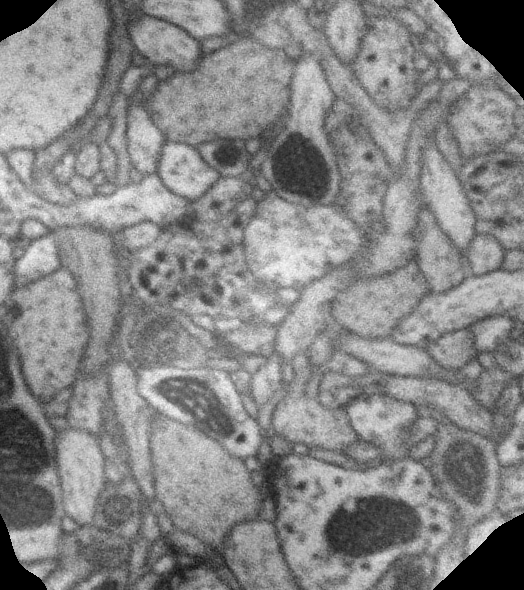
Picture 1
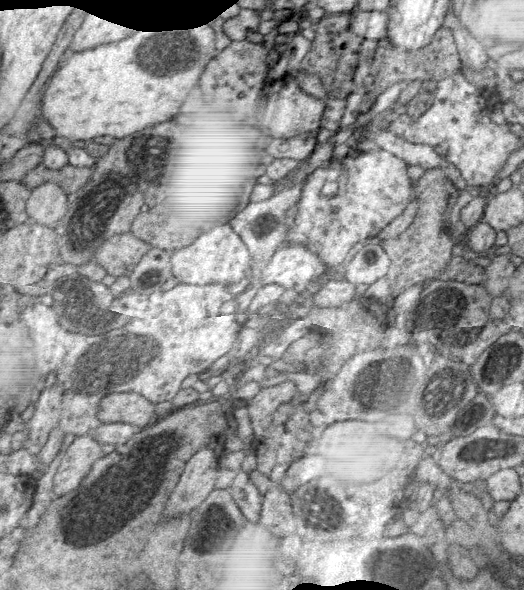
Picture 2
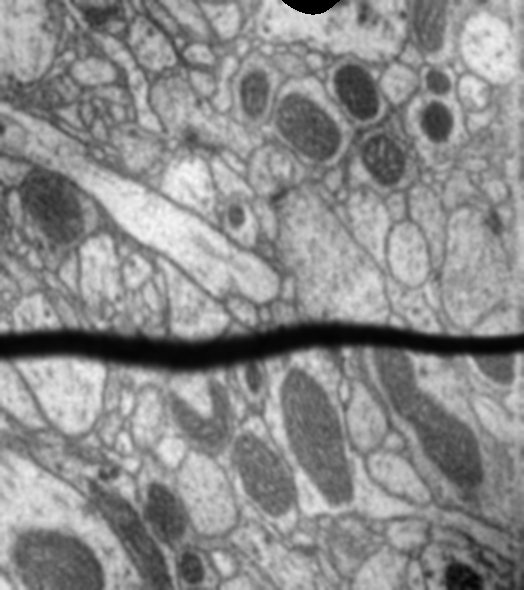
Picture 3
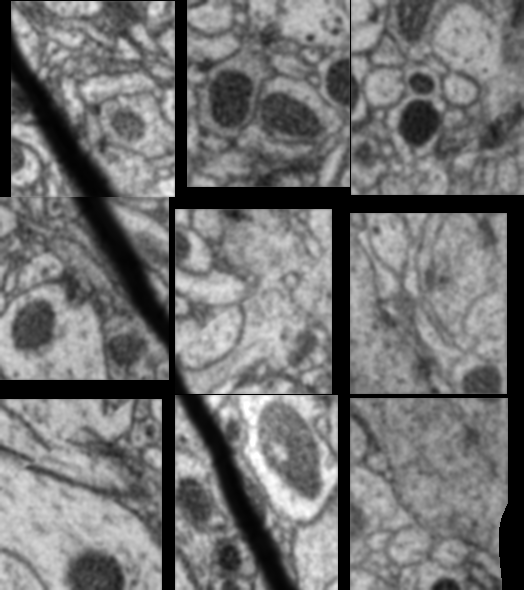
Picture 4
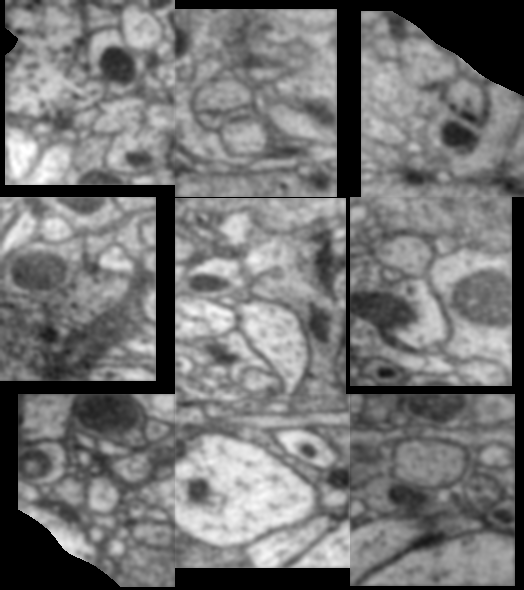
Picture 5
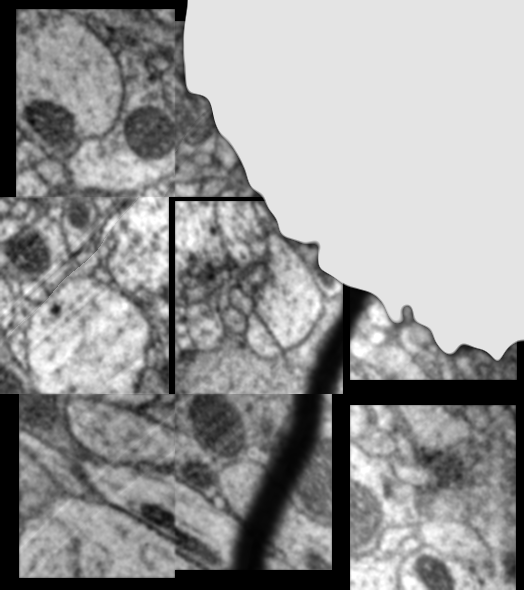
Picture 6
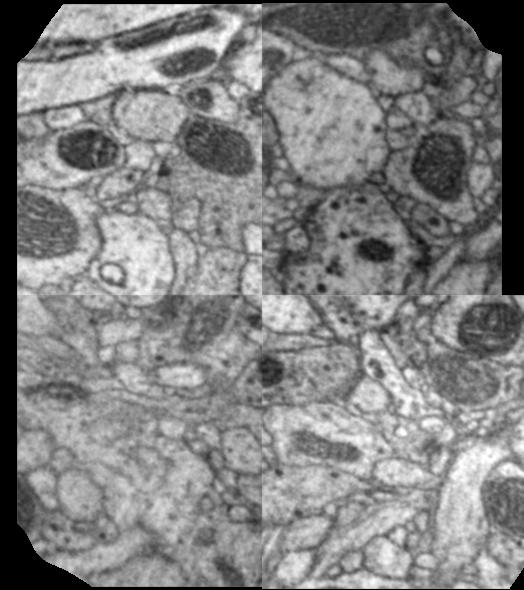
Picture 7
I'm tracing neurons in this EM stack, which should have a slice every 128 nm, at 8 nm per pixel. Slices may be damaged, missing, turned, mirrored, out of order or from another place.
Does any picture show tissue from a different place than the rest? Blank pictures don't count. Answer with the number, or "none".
1

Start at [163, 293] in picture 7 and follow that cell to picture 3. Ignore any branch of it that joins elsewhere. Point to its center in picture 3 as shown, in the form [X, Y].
[302, 365]

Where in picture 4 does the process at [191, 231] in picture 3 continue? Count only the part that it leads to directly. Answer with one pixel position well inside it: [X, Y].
[139, 234]

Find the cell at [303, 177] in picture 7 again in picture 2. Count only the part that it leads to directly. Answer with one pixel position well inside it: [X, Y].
[115, 90]

